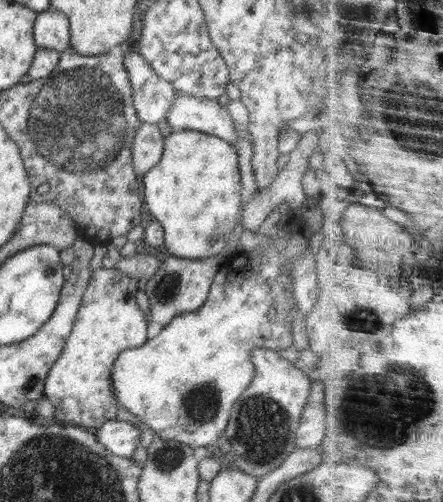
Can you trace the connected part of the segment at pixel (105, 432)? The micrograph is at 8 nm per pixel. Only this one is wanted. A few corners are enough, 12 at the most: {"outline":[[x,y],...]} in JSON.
{"outline":[[115,419],[96,438],[107,451],[131,458],[141,430]]}

